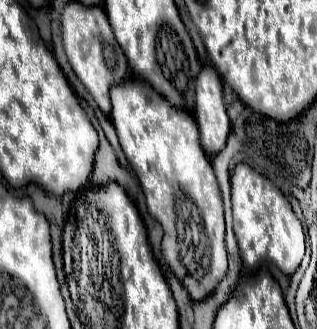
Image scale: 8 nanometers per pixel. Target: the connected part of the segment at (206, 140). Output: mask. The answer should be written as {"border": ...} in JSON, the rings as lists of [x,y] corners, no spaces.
{"border":[[[202,66],[196,80],[196,122],[200,126],[200,142],[204,152],[214,156],[226,146],[226,138],[230,134],[222,80],[214,66]]]}

